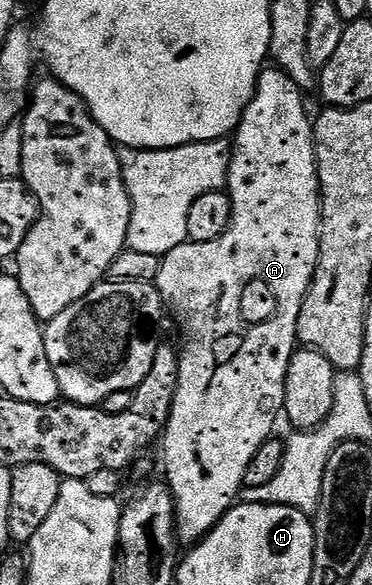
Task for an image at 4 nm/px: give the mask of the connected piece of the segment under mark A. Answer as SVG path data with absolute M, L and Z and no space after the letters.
M265 67L260 70L260 80L256 83L256 91L252 94L252 102L244 109L244 117L236 126L234 144L232 145L232 162L228 165L228 183L226 192L232 199L232 222L230 227L218 239L199 243L185 243L174 247L174 251L166 254L160 262L160 270L155 279L155 286L164 301L165 310L180 324L180 333L184 336L184 349L179 350L180 374L178 375L178 391L174 395L172 414L162 434L164 445L164 473L166 484L176 504L176 536L185 546L191 547L204 540L210 530L220 522L229 509L237 504L244 489L246 467L250 467L250 459L273 436L276 420L281 420L284 411L284 384L286 371L290 367L292 354L298 348L296 328L298 315L302 311L302 303L312 286L312 276L316 273L316 264L320 254L320 180L316 166L316 141L312 138L313 118L308 118L308 109L304 106L302 90L295 85L282 70Z

